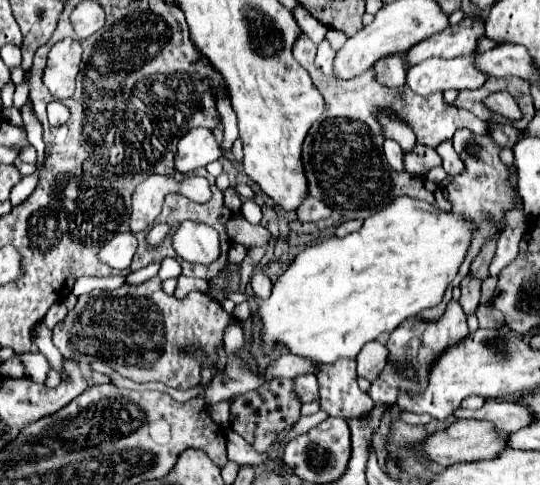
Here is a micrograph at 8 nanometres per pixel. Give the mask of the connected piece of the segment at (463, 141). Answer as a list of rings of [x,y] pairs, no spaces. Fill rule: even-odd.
[[[459,129],[455,133],[455,137],[453,137],[453,147],[461,157],[461,161],[465,165],[465,171],[461,171],[459,175],[449,177],[451,181],[447,181],[447,185],[445,185],[445,195],[453,203],[453,211],[455,213],[463,213],[465,217],[469,217],[475,223],[475,239],[471,243],[471,249],[467,253],[465,263],[461,265],[455,279],[447,287],[443,300],[439,305],[429,309],[429,311],[423,311],[419,315],[421,321],[439,321],[443,317],[448,303],[452,300],[453,288],[459,286],[461,279],[464,279],[468,274],[471,261],[477,256],[479,249],[487,241],[491,241],[495,235],[499,235],[503,231],[505,211],[511,211],[511,209],[517,207],[515,189],[511,185],[513,171],[511,171],[511,167],[501,163],[501,159],[499,159],[501,147],[493,141],[493,137],[489,133],[487,135],[473,135],[467,129]]]

